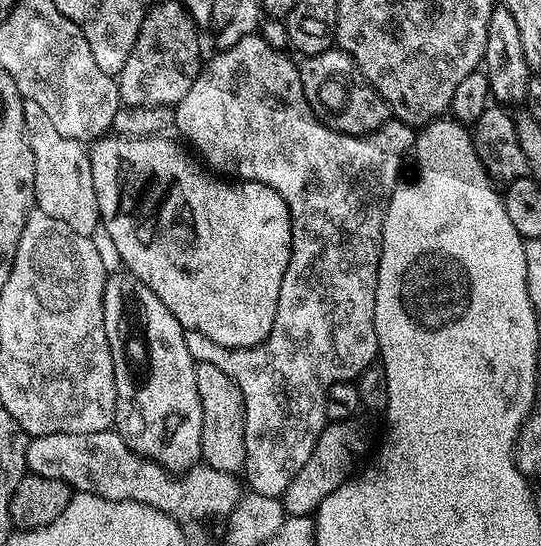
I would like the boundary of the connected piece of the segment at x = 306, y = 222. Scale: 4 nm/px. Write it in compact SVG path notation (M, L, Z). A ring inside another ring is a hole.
M258 32L250 33L248 37L241 39L241 43L236 43L234 47L228 49L218 50L214 55L216 57L208 65L206 62L200 68L197 79L193 79L193 87L189 87L188 93L185 94L185 99L181 99L179 104L174 106L174 128L179 129L180 135L178 134L178 136L180 138L188 137L191 140L192 146L190 145L190 148L216 174L241 181L265 183L265 187L273 187L273 191L277 191L277 195L281 195L281 199L285 199L291 216L291 254L289 255L289 267L285 267L285 275L281 279L281 295L277 299L277 315L273 319L273 331L269 331L269 335L260 345L255 345L251 349L221 347L221 343L213 343L213 339L205 339L205 335L189 329L185 332L185 347L189 347L189 355L195 361L213 363L213 367L221 367L221 371L225 371L225 375L229 375L229 379L233 379L233 383L237 383L237 387L241 387L241 395L245 399L245 467L243 473L245 481L247 477L246 484L252 493L282 498L285 487L289 487L289 483L293 483L293 475L297 475L297 471L301 471L301 467L305 467L309 455L313 455L313 447L317 447L317 439L321 435L323 426L328 424L325 415L325 395L329 391L329 387L333 387L333 383L355 381L359 373L365 371L365 367L373 364L379 356L379 344L375 330L375 296L377 295L377 271L381 259L383 220L389 199L393 195L395 186L401 181L399 168L403 165L403 156L406 153L408 156L409 150L415 144L417 133L412 126L404 125L402 121L394 119L388 119L376 133L366 133L364 137L338 133L337 130L329 128L315 116L315 112L305 99L305 91L301 87L299 65L296 62L291 62L286 57L288 54L284 50L269 47L269 43L265 43L265 39L260 37Z

